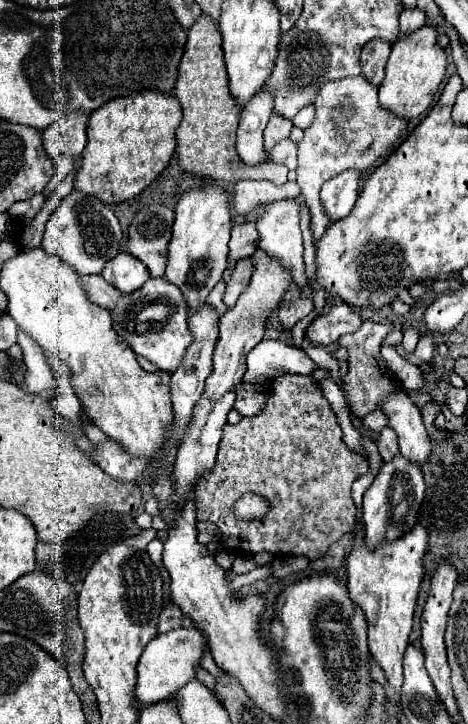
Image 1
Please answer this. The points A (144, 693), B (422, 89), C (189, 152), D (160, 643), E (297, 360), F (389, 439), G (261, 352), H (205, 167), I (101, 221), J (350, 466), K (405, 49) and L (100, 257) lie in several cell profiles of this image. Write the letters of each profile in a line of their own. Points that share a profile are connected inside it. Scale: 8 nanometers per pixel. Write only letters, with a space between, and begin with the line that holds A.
A D
B K
C H
E G
F
I L
J

